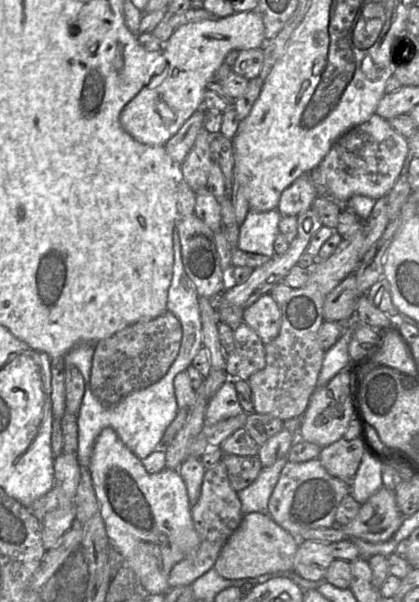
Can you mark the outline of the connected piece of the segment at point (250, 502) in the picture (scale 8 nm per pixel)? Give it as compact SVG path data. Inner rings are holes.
M286 456L269 467L262 467L253 483L237 492L244 515L253 512L269 515L268 501L287 461Z

